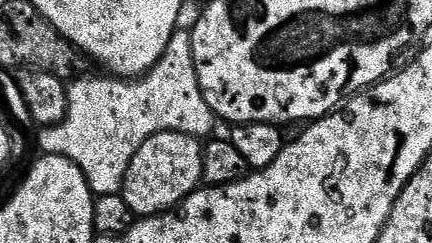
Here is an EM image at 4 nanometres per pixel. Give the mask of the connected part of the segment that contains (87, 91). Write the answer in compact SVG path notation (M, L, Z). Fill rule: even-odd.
M177 31L162 59L143 77L117 79L111 75L92 76L77 77L68 85L66 115L57 125L46 125L39 130L39 152L70 159L78 168L84 165L82 175L87 184L92 181L89 186L96 197L114 195L123 190L130 159L138 155L138 147L142 147L146 139L159 133L185 133L197 139L205 139L211 135L212 128L218 125L218 118L210 111L210 103L206 103L206 95L202 95L202 87L198 83L191 32Z

